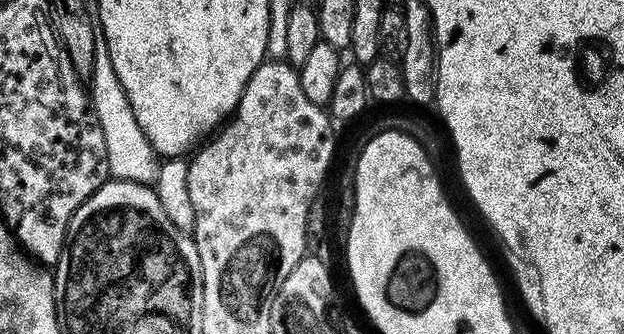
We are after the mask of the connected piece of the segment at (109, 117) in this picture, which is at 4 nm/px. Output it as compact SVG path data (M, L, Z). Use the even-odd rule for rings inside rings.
M97 21L94 25L95 61L94 73L90 77L90 101L92 110L102 125L106 140L107 163L109 174L115 179L129 180L132 183L150 183L155 180L158 159L152 145L138 125L133 106L126 97L118 75L114 73L113 61L110 60L109 46L104 30Z

